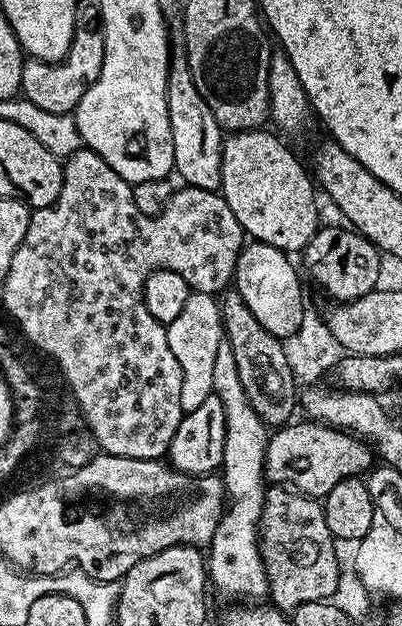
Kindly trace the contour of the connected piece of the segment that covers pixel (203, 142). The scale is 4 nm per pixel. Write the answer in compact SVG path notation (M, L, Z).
M173 48L170 53L168 70L168 114L174 139L175 172L180 173L181 182L193 189L219 190L222 179L222 151L224 137L220 125L214 119L214 111L198 95L198 87L194 87L194 75L190 75L187 48Z

